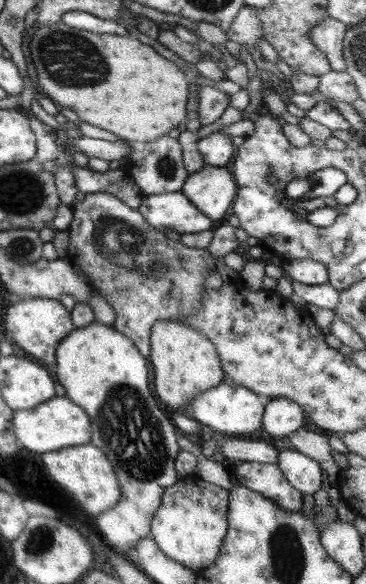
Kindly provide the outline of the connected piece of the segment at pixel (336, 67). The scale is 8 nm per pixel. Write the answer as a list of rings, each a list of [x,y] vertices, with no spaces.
[[[328,17],[320,22],[318,26],[310,30],[308,39],[326,60],[330,70],[334,72],[345,72],[345,63],[342,59],[343,38],[348,27],[336,19]]]

